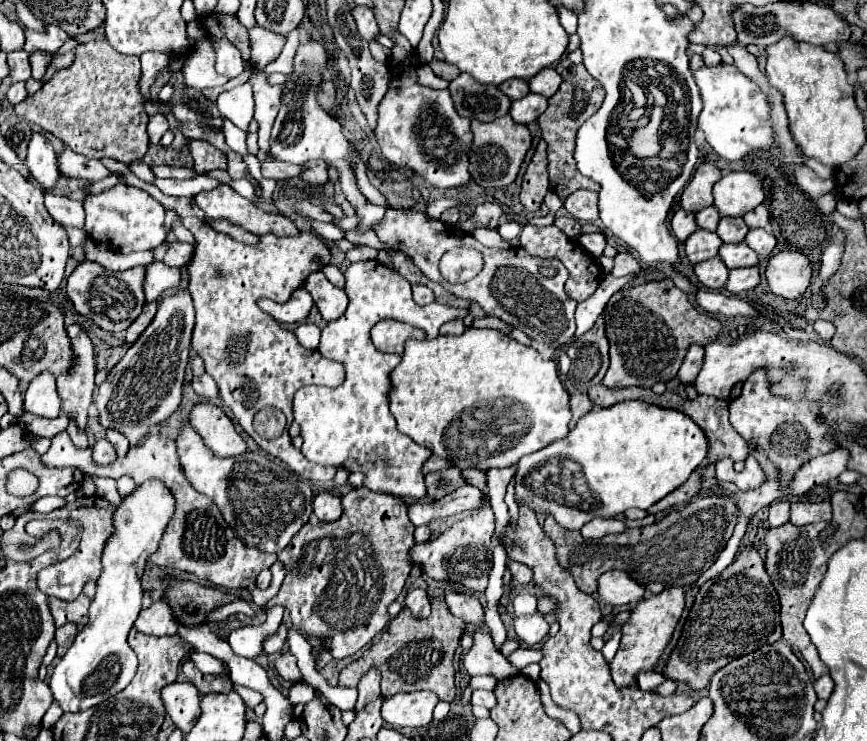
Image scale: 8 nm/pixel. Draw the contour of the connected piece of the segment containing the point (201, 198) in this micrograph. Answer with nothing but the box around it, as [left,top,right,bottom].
[194,185,298,237]

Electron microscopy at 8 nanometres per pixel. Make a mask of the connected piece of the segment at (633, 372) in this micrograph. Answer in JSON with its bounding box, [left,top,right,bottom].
[602,279,722,389]

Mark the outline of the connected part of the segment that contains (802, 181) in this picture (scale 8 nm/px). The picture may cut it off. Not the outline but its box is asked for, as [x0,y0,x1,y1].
[794,165,834,199]

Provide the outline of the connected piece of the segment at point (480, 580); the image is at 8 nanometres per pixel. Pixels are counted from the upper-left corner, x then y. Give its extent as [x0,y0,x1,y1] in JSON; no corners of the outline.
[412,469,494,591]

